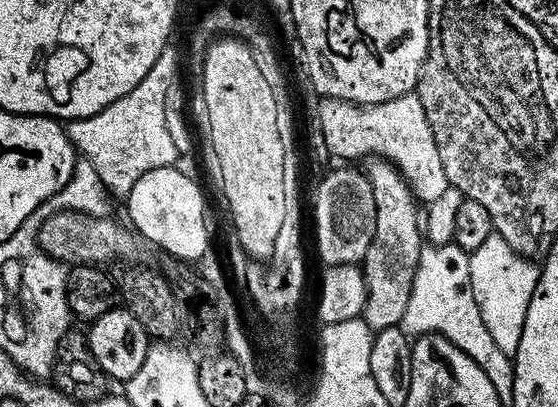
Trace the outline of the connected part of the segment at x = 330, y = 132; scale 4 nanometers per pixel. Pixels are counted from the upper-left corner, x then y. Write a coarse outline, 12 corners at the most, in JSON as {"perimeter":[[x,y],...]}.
{"perimeter":[[415,92],[321,97],[333,159],[385,158],[424,204],[449,184]]}

